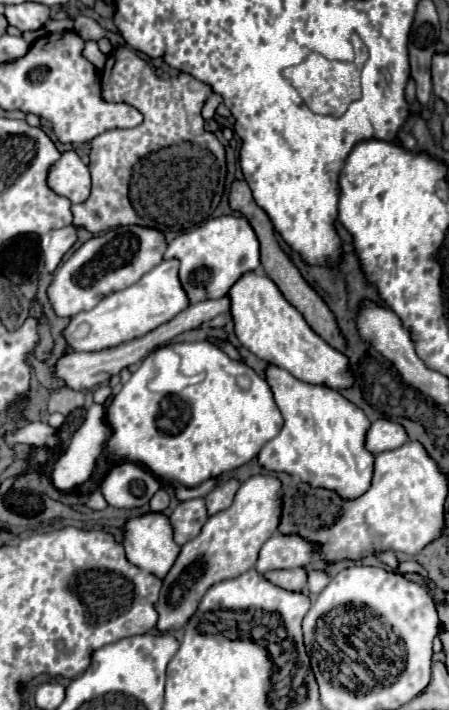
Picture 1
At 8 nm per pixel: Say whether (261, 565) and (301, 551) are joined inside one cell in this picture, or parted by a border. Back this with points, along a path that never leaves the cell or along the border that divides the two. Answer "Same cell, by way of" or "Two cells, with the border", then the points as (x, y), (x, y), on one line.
Same cell, by way of (271, 547)

